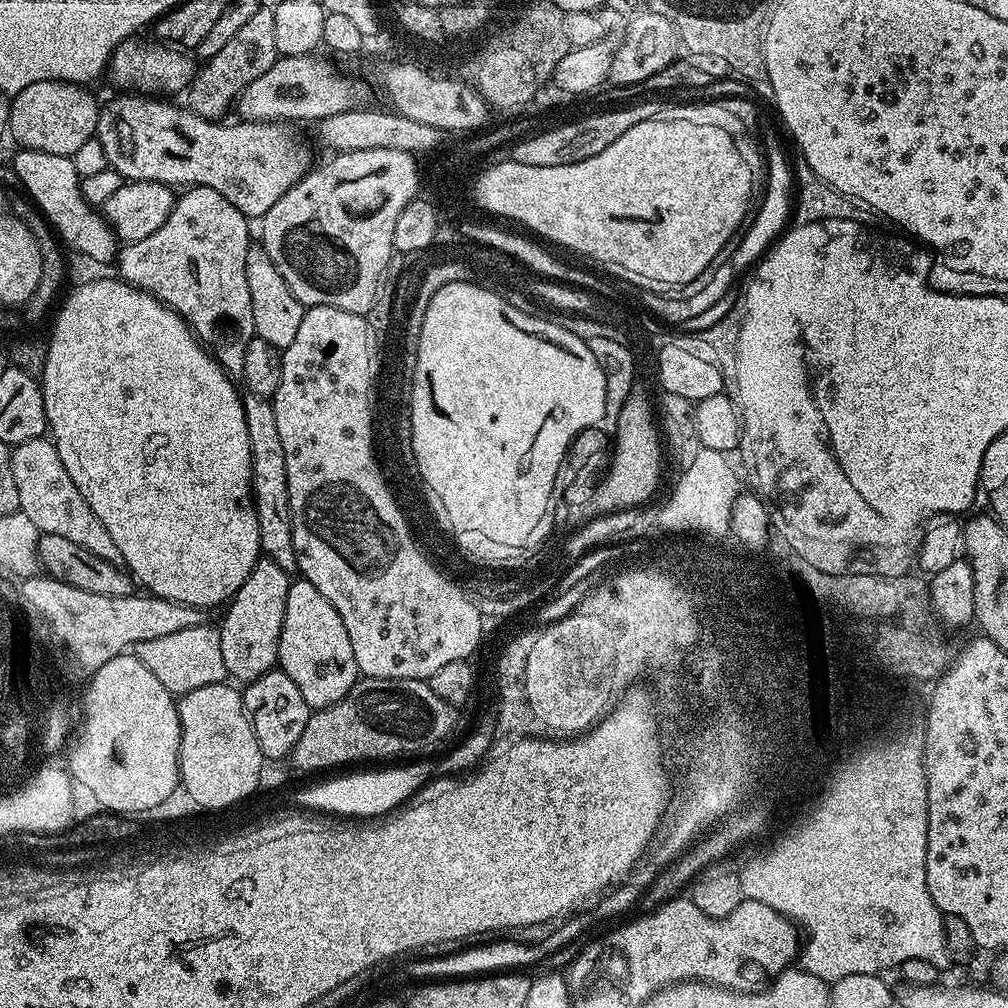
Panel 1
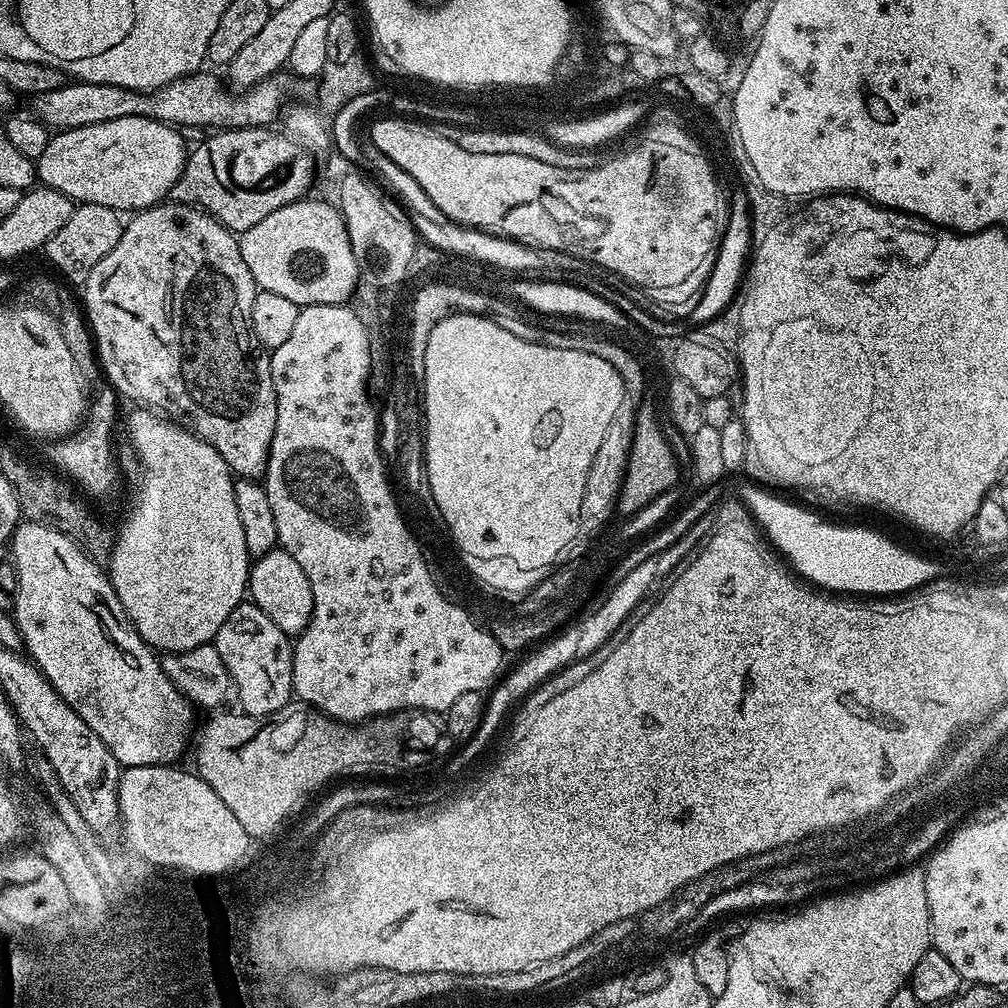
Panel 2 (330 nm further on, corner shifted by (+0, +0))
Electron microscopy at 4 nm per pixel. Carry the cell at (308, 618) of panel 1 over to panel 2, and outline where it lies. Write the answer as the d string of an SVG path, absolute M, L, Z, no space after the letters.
M277 546L264 556L255 557L248 573L246 592L251 603L256 604L258 610L262 610L262 614L266 614L266 618L270 618L274 626L289 638L295 638L306 630L314 610L314 590L310 590L310 578L306 578L302 566L298 566L298 562L294 562L283 548Z

